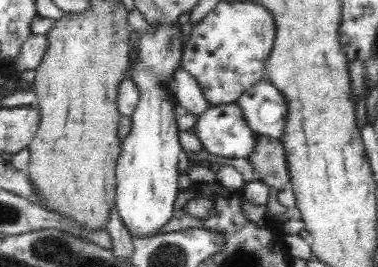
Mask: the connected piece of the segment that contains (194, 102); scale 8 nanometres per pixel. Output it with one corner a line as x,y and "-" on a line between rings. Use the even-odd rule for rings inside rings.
181,67
181,71
177,71
177,78
174,78
172,85
180,105
196,116
201,115
210,106
198,85
197,80
184,67

